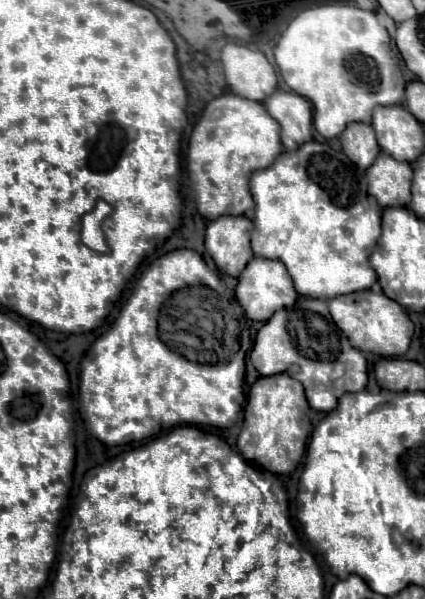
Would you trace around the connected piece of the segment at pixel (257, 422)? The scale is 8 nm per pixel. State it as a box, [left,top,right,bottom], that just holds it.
[238,374,313,474]

